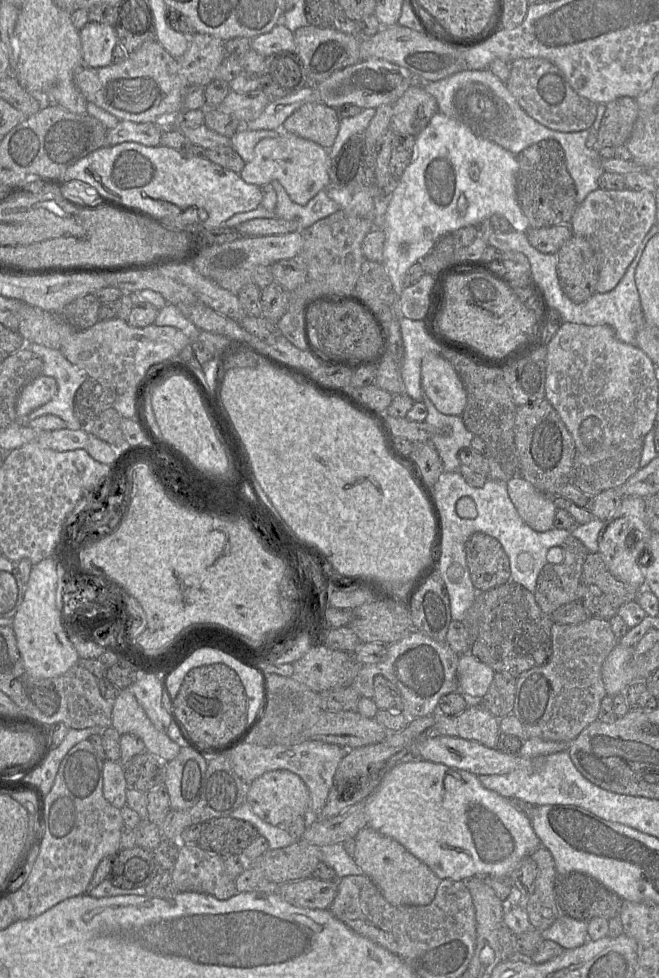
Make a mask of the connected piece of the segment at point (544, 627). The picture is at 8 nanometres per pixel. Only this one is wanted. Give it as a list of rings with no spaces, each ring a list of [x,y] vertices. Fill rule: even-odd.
[[[509,581],[485,592],[478,592],[462,622],[470,634],[471,655],[496,673],[506,672],[518,678],[523,672],[546,665],[552,657],[552,616],[545,614],[534,594]]]

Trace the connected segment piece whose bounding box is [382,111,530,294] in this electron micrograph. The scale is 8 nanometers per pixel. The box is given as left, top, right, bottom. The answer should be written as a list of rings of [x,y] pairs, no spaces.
[[[437,112],[416,136],[416,158],[406,168],[397,183],[385,214],[383,228],[385,243],[383,261],[394,290],[400,294],[403,279],[410,266],[431,253],[446,234],[466,226],[479,226],[494,214],[504,216],[516,232],[526,233],[529,221],[522,212],[516,196],[517,157],[490,140],[473,133],[465,124]]]

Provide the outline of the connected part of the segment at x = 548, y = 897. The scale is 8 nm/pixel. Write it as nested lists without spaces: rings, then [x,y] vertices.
[[[540,845],[530,855],[536,863],[537,874],[524,908],[533,929],[541,933],[550,927],[560,913],[555,905],[554,881],[557,876],[549,850]]]

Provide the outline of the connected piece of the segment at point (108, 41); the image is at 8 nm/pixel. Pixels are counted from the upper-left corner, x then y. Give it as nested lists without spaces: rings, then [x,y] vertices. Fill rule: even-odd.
[[[89,21],[80,31],[81,58],[84,66],[98,68],[112,64],[115,45],[119,42],[113,25]]]

